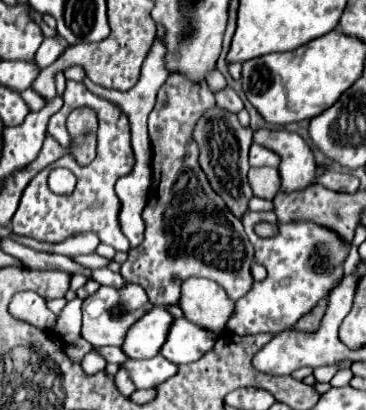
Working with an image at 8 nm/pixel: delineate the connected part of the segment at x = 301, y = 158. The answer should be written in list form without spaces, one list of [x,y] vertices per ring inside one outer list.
[[[257,128],[253,132],[253,142],[269,148],[275,144],[275,152],[279,154],[279,176],[281,176],[281,190],[295,192],[299,188],[307,188],[315,176],[315,158],[307,142],[289,130],[269,130]]]

